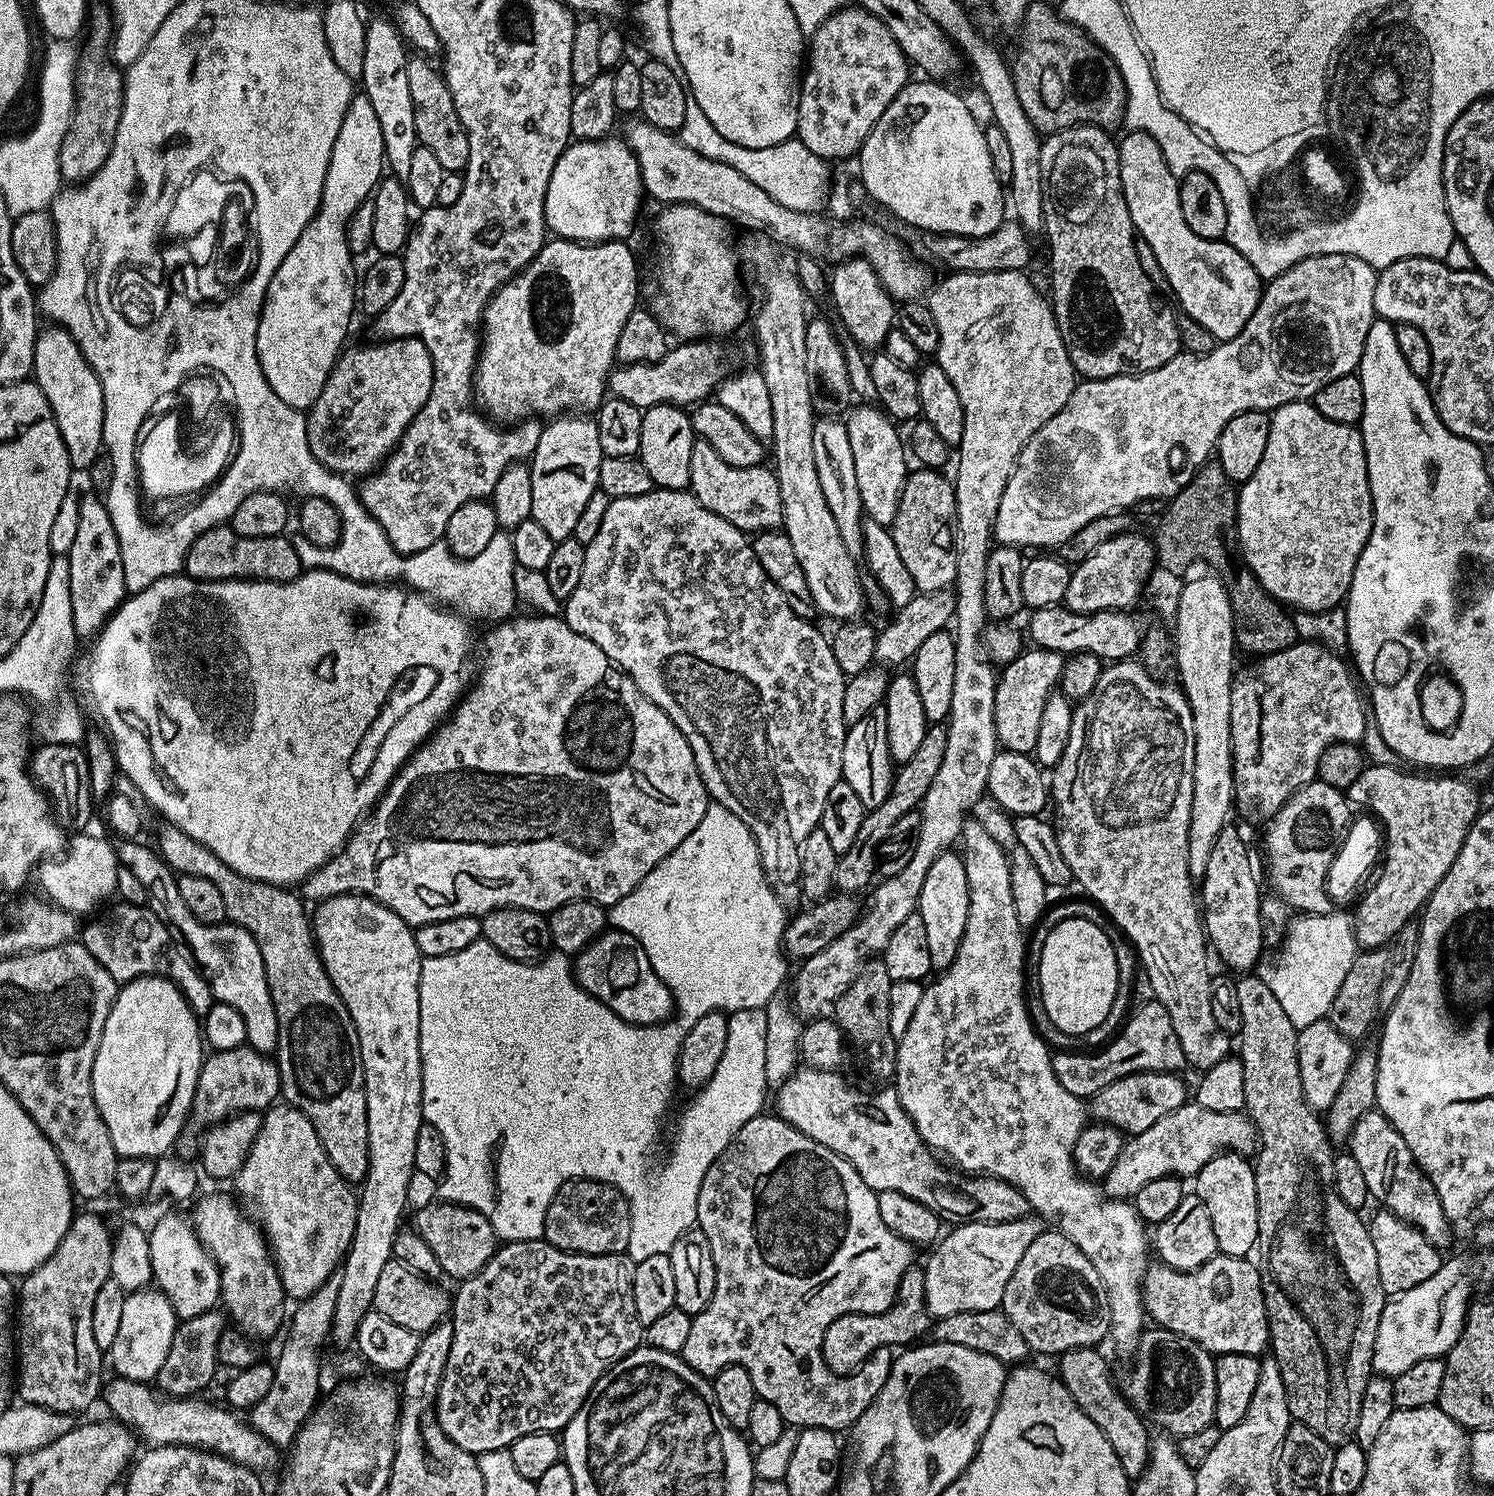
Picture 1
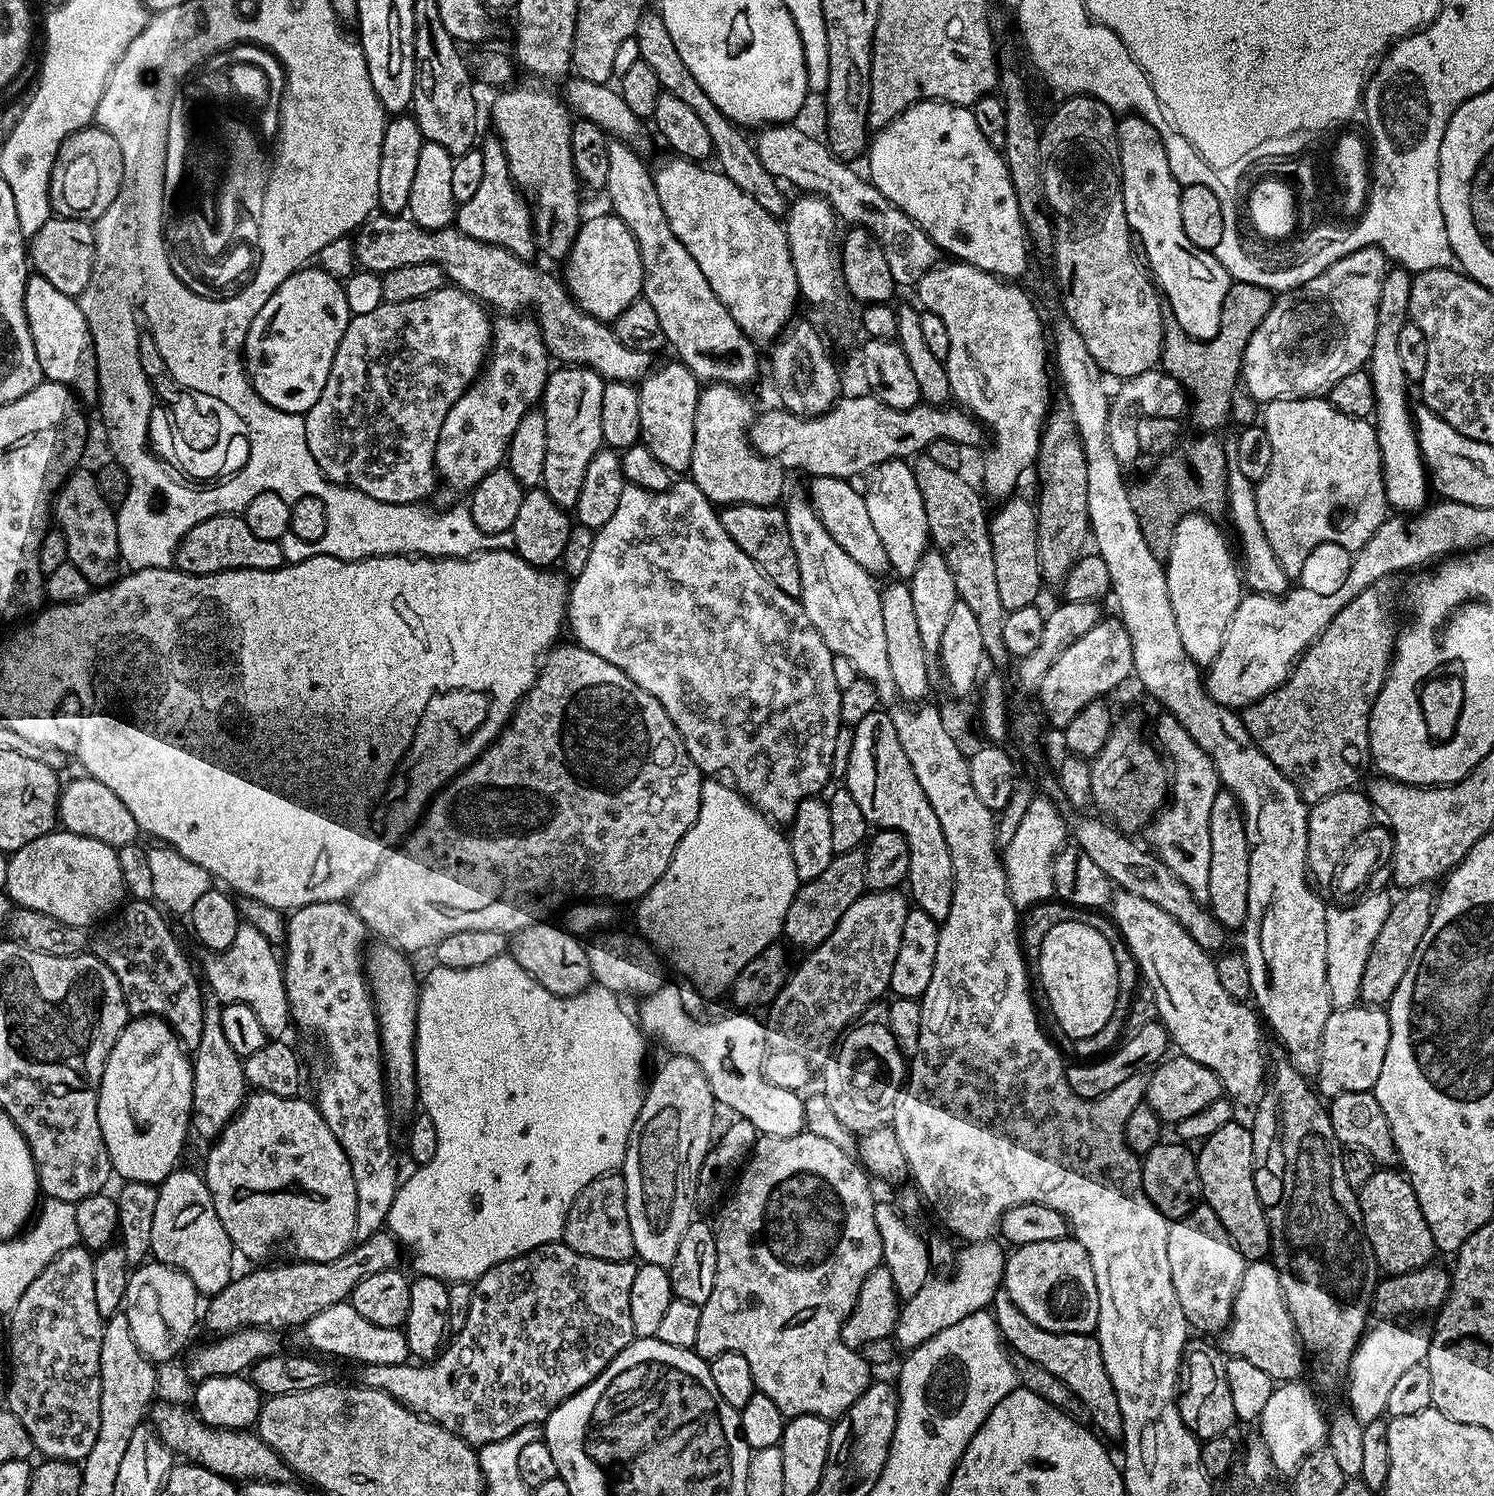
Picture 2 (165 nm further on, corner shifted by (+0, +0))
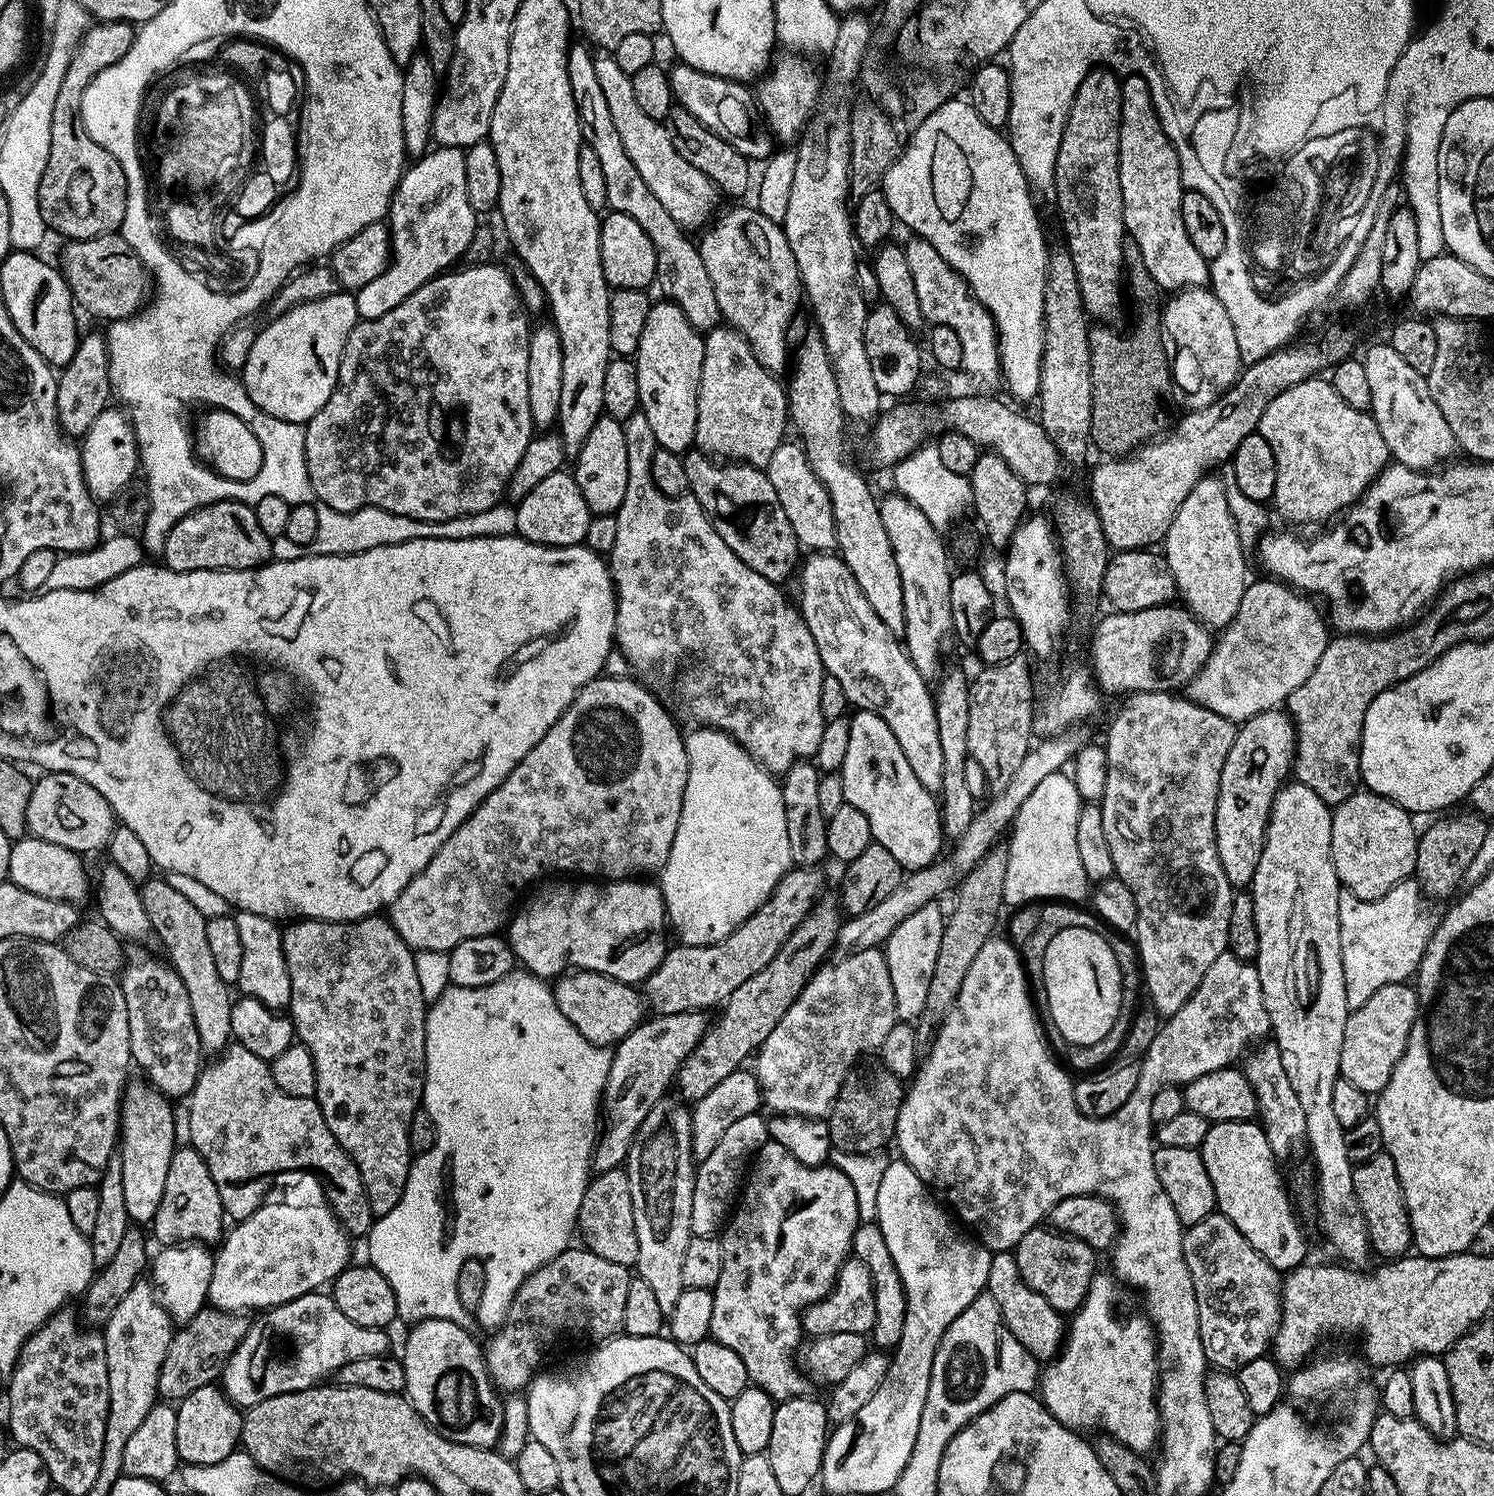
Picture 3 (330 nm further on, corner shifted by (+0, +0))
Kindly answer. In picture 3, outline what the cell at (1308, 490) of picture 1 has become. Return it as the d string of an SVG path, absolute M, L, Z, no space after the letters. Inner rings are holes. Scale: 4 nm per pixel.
M1313 378L1298 386L1290 386L1262 414L1260 436L1270 442L1278 466L1278 482L1274 486L1271 503L1276 504L1280 516L1292 524L1304 524L1307 520L1328 520L1339 517L1363 496L1372 481L1384 471L1390 457L1386 438L1378 430L1371 411L1354 410L1338 398L1338 390L1324 378Z

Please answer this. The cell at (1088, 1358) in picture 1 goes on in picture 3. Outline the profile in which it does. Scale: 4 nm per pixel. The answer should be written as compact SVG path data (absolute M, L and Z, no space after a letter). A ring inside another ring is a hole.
M1011 1251L993 1255L986 1290L994 1298L994 1302L998 1302L998 1310L1002 1310L1002 1318L1010 1334L1014 1334L1018 1342L1022 1342L1024 1349L1035 1360L1047 1362L1059 1356L1066 1335L1065 1317L1058 1310L1054 1310L1054 1306L1050 1306L1050 1302L1042 1298L1042 1294L1030 1290L1030 1286L1024 1284L1023 1278L1018 1274L1018 1262Z

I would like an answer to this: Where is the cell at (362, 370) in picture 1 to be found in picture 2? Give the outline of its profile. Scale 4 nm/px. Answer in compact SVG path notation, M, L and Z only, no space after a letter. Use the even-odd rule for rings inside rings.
M445 286L434 290L434 294L426 294L422 298L414 298L410 302L380 303L370 314L358 314L349 319L346 334L342 334L342 342L338 342L338 350L334 354L334 362L330 366L330 378L326 378L326 386L322 386L322 394L308 412L303 413L306 426L306 446L310 446L310 454L314 454L314 462L322 470L322 474L333 484L344 488L353 488L362 494L370 494L370 498L378 498L378 502L391 504L419 504L427 501L427 496L438 488L436 467L436 447L438 434L442 430L442 422L446 422L446 414L458 402L458 398L481 375L486 364L486 357L492 342L493 321L488 320L489 309L481 304L469 292L455 286Z

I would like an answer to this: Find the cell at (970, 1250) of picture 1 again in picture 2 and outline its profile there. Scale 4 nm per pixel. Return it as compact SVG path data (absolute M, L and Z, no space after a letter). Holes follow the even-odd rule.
M992 1238L965 1243L964 1249L955 1253L956 1269L949 1280L929 1279L914 1298L903 1301L894 1333L895 1343L904 1350L917 1348L934 1338L934 1334L946 1330L946 1326L954 1326L954 1322L962 1322L970 1314L985 1311L1004 1283L1006 1252L999 1246Z

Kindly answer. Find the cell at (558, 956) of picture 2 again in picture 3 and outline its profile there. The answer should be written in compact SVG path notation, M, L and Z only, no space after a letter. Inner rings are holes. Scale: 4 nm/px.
M567 971L551 985L551 990L558 1010L562 1010L564 1017L570 1018L574 1030L578 1030L578 1034L582 1034L582 1038L586 1038L586 1042L591 1044L619 1044L646 1016L646 1001L643 995L631 983L624 983L606 974Z

